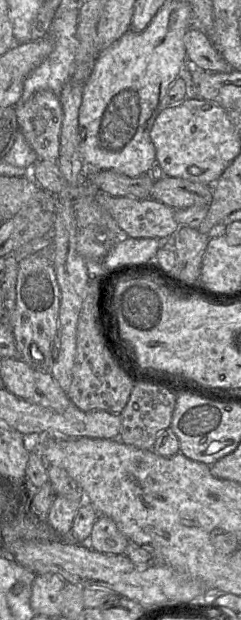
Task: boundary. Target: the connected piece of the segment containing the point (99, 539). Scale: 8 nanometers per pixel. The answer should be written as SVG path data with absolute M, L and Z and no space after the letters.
M99 515L87 544L100 553L119 555L125 553L129 542L110 517Z

